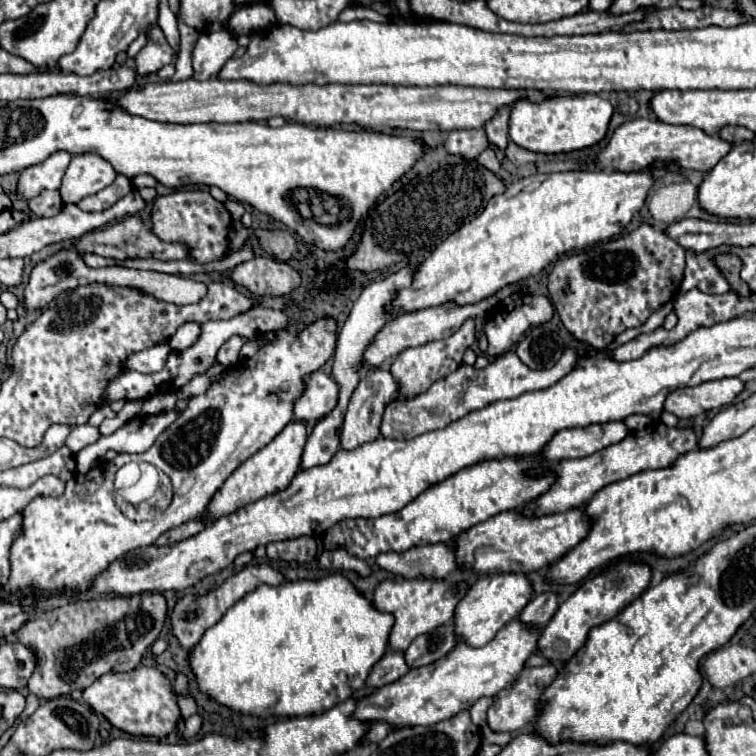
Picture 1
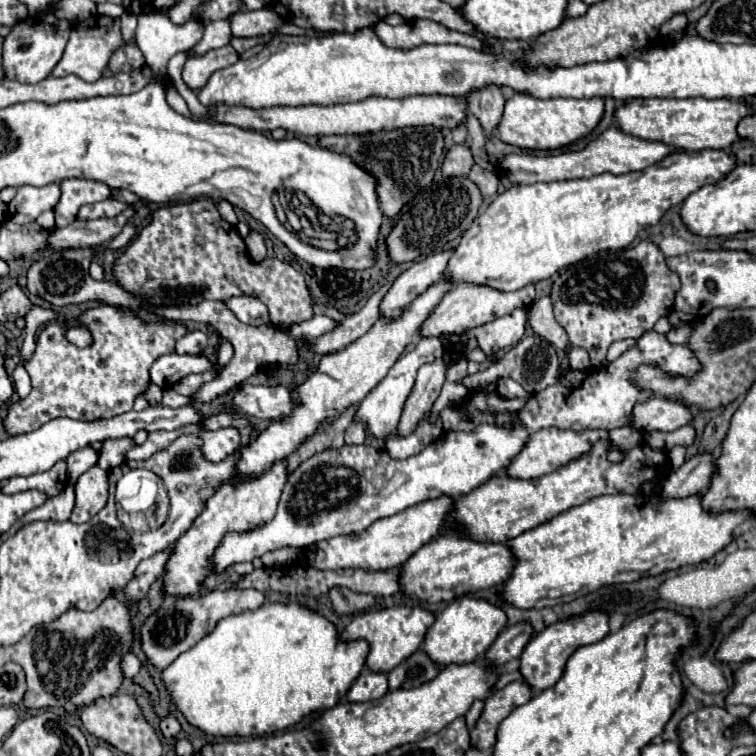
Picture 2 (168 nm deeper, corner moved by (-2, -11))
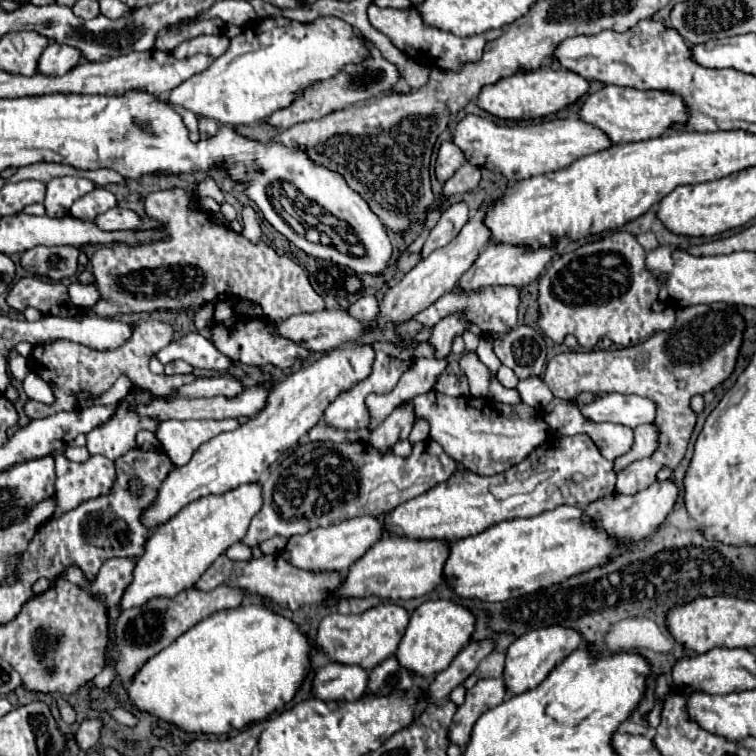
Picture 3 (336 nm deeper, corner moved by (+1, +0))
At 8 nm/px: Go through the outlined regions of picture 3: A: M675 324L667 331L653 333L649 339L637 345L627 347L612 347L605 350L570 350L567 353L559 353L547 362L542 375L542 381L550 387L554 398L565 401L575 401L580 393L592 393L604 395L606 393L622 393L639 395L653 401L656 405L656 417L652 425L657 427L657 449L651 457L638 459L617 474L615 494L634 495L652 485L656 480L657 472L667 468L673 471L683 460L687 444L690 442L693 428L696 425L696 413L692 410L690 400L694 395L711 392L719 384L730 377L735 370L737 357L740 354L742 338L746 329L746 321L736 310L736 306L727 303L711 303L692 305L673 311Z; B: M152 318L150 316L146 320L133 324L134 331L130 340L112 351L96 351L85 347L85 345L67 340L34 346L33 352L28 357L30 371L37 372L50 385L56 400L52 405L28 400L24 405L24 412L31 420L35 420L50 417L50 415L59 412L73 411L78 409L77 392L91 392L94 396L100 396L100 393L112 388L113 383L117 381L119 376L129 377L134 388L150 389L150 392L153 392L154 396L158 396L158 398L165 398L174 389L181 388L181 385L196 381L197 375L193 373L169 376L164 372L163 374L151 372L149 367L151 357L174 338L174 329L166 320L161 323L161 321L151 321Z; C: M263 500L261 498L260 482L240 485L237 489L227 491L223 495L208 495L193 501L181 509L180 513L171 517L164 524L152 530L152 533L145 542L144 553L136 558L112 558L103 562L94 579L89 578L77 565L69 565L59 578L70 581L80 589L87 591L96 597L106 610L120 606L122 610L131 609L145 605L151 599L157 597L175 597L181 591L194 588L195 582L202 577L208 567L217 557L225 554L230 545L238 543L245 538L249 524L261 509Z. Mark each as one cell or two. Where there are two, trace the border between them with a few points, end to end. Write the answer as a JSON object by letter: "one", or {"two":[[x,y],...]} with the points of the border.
{"A":"one","B":"one","C":{"two":[[135,558],[132,578],[124,587],[119,601],[120,605]]}}

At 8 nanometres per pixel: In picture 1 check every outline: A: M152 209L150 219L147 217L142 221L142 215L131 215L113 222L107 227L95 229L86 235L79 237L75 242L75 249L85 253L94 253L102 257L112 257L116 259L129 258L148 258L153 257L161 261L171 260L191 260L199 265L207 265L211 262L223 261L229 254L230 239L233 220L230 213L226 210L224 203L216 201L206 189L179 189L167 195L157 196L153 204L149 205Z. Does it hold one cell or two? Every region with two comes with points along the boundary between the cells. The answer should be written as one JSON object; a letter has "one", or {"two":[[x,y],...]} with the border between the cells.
{"A":{"two":[[147,220],[149,228],[156,236],[165,241],[179,242],[187,250],[187,259]]}}

